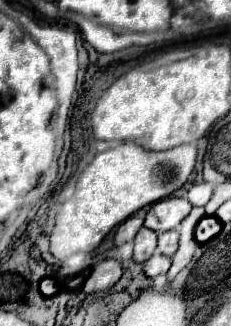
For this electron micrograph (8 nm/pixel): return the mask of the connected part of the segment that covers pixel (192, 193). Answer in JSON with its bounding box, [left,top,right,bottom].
[187,183,213,207]

